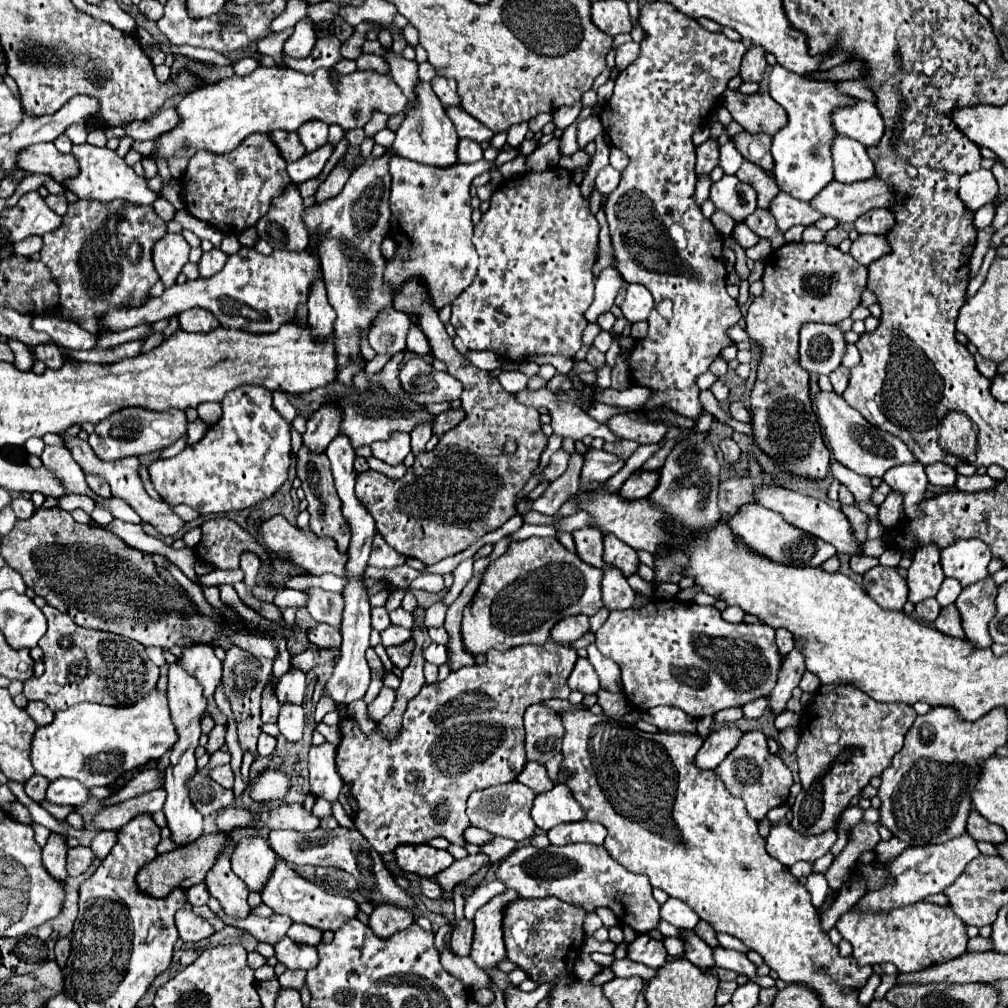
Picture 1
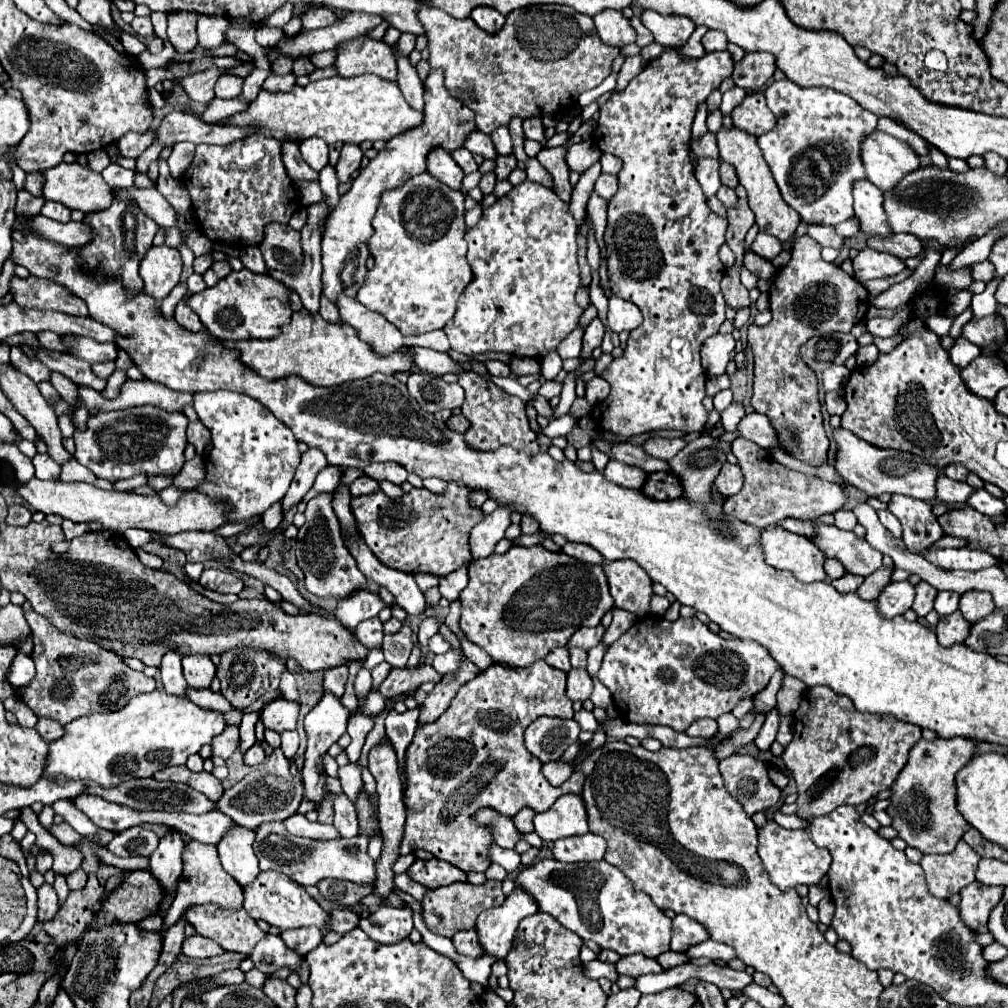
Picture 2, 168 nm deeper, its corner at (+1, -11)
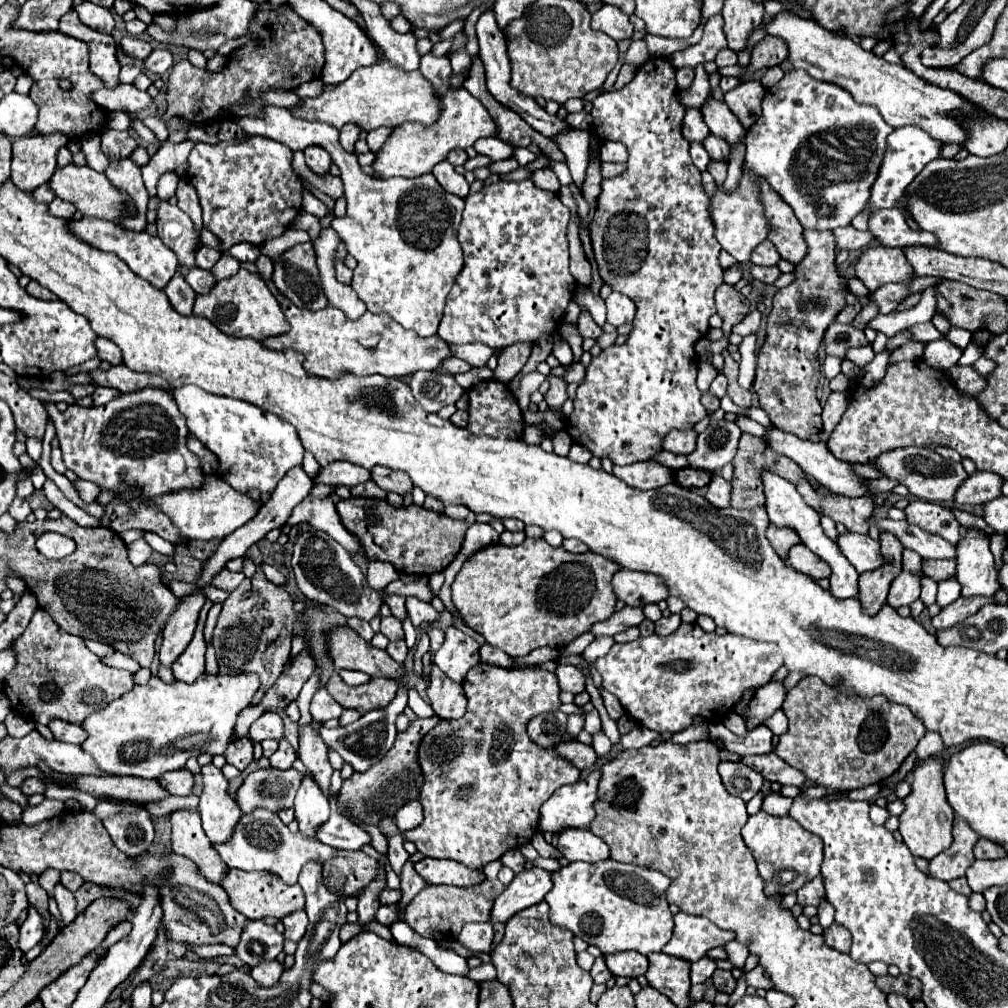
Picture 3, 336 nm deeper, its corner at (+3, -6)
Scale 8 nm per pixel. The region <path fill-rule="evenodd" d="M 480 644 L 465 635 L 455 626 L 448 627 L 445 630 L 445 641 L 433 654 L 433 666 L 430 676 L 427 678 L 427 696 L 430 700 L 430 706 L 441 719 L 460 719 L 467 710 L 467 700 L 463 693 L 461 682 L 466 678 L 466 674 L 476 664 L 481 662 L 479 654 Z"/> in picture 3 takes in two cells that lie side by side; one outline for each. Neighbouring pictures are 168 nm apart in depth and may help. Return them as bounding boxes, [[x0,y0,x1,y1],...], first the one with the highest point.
[[433,626,481,683],[427,665,467,719]]

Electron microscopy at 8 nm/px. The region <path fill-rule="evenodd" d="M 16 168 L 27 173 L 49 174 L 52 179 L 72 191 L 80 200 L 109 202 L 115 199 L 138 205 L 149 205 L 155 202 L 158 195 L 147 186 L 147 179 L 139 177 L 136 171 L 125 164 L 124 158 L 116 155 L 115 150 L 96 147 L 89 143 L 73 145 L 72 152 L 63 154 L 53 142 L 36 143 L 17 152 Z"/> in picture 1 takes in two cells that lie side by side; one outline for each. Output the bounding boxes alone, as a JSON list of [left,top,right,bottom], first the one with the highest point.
[[16,142,78,185],[65,143,158,205]]

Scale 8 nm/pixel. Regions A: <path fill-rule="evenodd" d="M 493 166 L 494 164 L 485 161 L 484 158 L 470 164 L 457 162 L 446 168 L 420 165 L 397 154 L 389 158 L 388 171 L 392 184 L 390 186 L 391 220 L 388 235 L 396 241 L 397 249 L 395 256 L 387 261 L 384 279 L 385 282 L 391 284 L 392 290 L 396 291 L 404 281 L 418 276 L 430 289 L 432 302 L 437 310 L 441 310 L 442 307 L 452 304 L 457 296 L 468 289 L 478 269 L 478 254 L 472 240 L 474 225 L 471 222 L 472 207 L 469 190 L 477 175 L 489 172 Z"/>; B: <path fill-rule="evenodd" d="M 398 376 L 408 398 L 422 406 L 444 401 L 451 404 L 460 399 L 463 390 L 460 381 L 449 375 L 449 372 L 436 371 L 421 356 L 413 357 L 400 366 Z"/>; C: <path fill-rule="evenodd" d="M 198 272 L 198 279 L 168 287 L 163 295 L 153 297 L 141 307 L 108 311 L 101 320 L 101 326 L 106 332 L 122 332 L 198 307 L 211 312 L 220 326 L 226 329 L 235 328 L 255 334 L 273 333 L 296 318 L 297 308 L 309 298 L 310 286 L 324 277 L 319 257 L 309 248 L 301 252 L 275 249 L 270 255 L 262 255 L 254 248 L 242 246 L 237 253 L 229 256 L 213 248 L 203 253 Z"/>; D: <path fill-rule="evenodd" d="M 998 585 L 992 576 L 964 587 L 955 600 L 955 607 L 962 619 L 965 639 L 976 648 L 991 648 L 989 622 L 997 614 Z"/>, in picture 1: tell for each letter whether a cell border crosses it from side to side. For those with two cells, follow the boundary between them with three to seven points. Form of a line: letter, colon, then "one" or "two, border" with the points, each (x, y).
A: one
B: one
C: two, border (228, 256), (222, 267), (211, 276), (199, 277)
D: one

